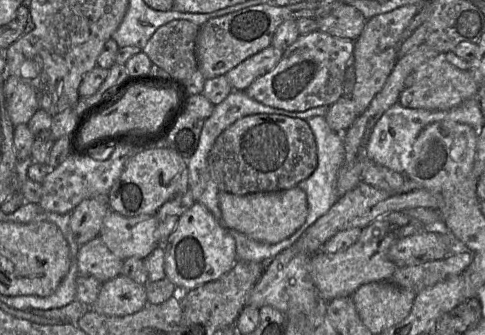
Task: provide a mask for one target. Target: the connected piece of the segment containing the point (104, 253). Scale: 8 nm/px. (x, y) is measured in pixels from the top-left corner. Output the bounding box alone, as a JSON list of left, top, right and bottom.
[79,236,124,283]

